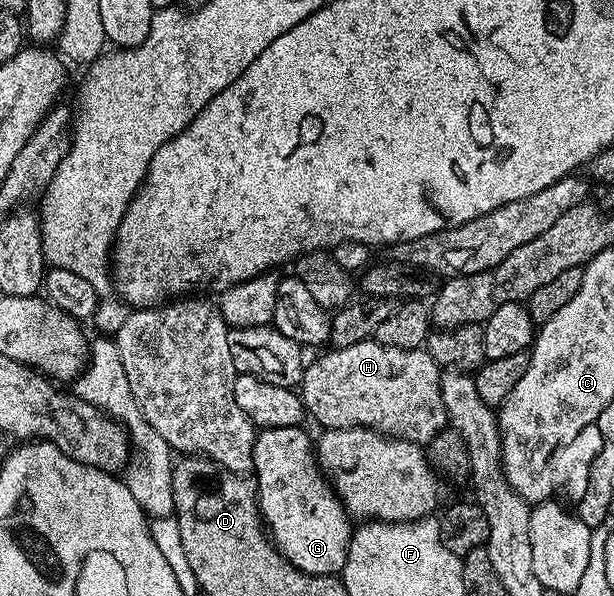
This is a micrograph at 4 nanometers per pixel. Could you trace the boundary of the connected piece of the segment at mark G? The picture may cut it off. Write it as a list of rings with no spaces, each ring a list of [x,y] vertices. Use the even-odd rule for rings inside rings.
[[[301,426],[297,427],[267,427],[259,430],[254,436],[254,466],[252,468],[252,479],[256,484],[256,498],[258,500],[258,512],[262,515],[263,524],[274,544],[278,548],[280,554],[286,559],[286,562],[292,564],[298,571],[303,571],[308,575],[332,575],[337,576],[344,569],[346,564],[346,551],[350,547],[350,537],[352,534],[352,520],[346,513],[345,507],[339,502],[337,495],[334,490],[327,483],[324,478],[317,462],[316,462],[316,451],[312,446],[312,439],[302,432]]]

